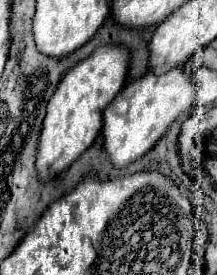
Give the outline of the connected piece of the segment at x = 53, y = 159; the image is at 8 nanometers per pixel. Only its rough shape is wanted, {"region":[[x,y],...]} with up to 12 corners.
{"region":[[99,47],[65,73],[47,105],[37,177],[93,145],[123,89],[129,51]]}

